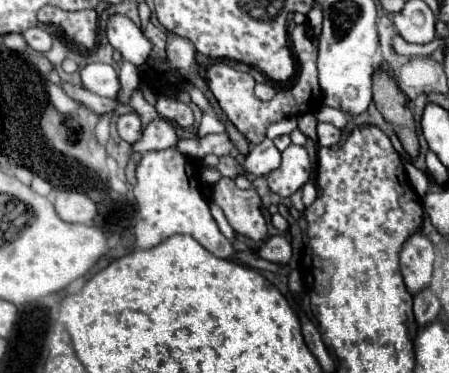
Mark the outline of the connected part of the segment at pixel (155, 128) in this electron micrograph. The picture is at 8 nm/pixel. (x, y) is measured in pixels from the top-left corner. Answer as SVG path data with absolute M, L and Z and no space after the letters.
M154 119L144 131L142 137L132 145L132 151L138 153L148 153L148 151L158 151L158 149L168 149L178 143L176 129L170 121L166 119Z

